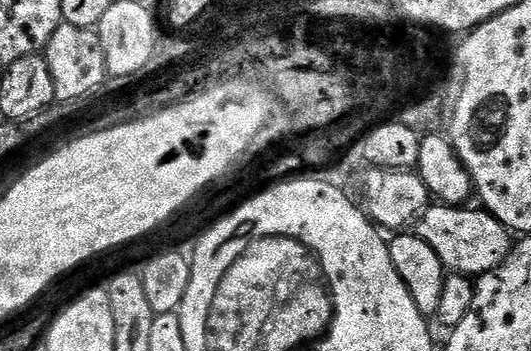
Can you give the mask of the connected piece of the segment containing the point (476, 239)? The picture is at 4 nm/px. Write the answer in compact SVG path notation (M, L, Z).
M433 202L416 218L414 233L422 237L422 241L434 249L434 253L438 253L438 261L442 261L445 272L469 277L479 277L493 271L514 246L513 236L507 227L503 227L489 211L475 211L472 205L450 207L447 203Z

